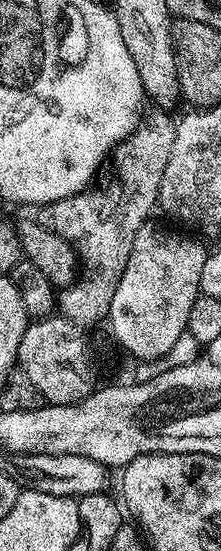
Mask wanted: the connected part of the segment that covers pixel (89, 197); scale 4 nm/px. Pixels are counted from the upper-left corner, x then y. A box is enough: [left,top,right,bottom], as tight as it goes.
[34,112,175,328]

